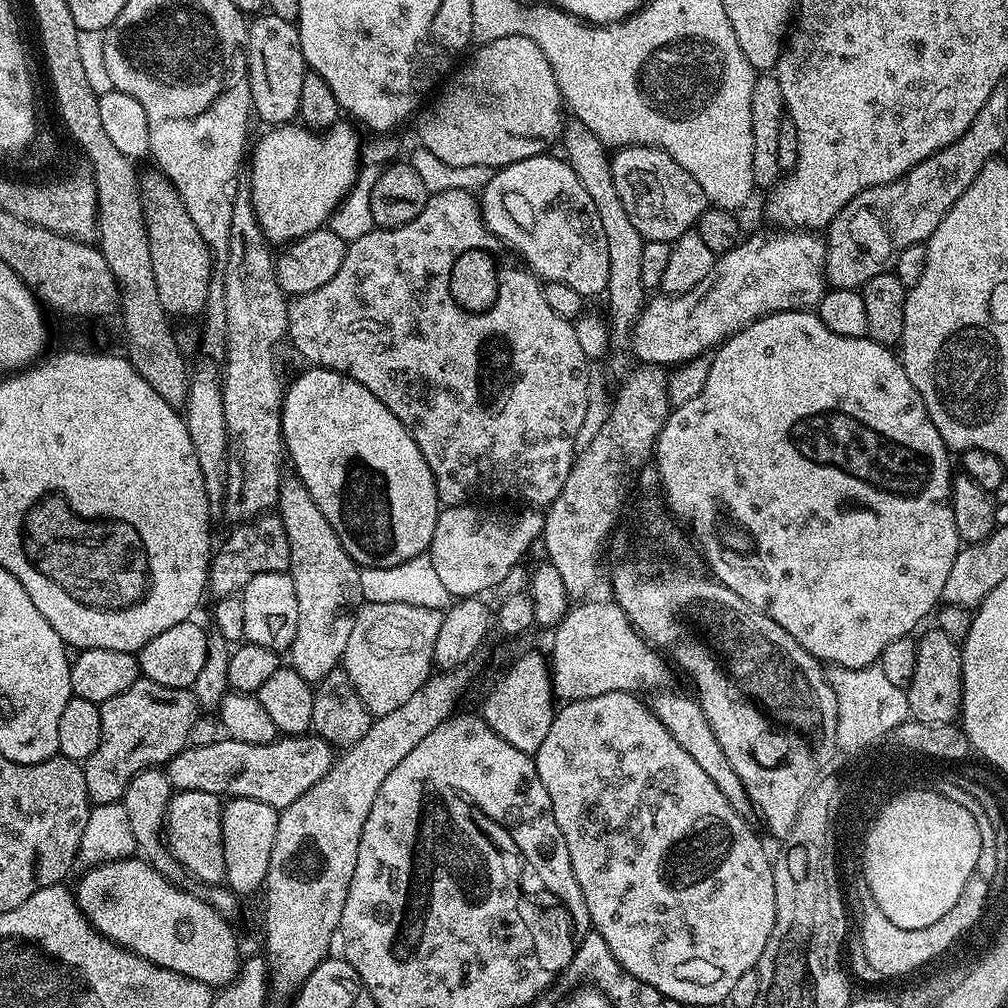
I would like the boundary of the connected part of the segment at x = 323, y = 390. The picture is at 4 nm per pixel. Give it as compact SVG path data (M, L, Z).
M308 366L305 369L305 372L300 372L293 378L292 385L290 383L287 385L283 393L283 408L280 411L283 447L286 449L287 459L292 459L292 464L296 467L295 479L301 480L306 490L310 490L310 498L318 502L318 510L326 514L326 522L334 526L342 546L350 554L354 563L360 565L361 568L398 566L398 562L410 562L410 558L425 555L432 545L434 526L440 517L442 505L436 493L434 474L430 474L430 466L426 466L426 458L422 458L422 450L418 450L418 442L414 442L406 426L402 426L402 422L398 422L398 418L394 418L394 414L390 414L390 410L386 410L386 406L382 406L382 402L378 402L378 398L374 398L370 390L366 390L366 386L354 382L354 378L343 376L341 372L335 372L329 368Z

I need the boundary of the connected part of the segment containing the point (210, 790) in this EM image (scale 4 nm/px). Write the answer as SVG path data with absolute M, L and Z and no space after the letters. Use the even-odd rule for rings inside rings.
M315 734L281 735L268 744L219 739L209 744L193 743L168 761L166 771L177 793L254 798L254 802L266 802L266 806L279 810L302 798L302 794L306 794L314 782L331 770L334 761L332 745Z

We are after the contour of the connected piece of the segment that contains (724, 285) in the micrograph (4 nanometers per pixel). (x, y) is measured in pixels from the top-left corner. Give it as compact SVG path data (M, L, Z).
M772 230L765 236L752 236L741 239L735 248L731 248L717 259L716 265L688 292L679 296L656 294L645 303L640 317L632 328L630 352L640 359L644 366L675 366L684 364L699 356L711 353L735 332L741 332L748 324L771 316L773 312L795 312L808 310L819 305L826 291L824 263L828 253L825 241L820 240L812 230Z

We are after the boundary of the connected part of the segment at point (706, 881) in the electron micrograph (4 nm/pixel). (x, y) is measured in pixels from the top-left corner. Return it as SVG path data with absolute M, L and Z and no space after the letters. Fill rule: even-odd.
M611 692L598 694L598 698L586 698L565 703L552 719L550 731L542 738L542 746L534 753L538 778L542 778L542 786L546 786L546 794L550 794L550 806L554 810L554 822L558 822L558 830L562 830L562 838L566 838L566 850L570 850L570 866L574 866L574 878L578 878L578 886L582 890L582 898L586 898L588 923L610 946L610 954L618 958L621 966L634 978L646 982L646 986L654 986L661 996L682 1002L686 1006L692 1004L720 1004L731 997L734 986L742 974L753 971L762 958L762 950L766 950L766 942L770 942L770 934L774 930L776 903L774 902L773 861L770 852L764 849L762 841L756 837L754 829L748 825L745 817L739 816L726 802L722 790L710 782L708 775L670 738L670 730L658 722L647 703L640 701L631 692Z

